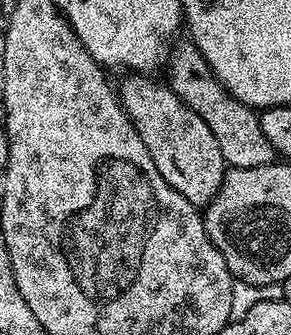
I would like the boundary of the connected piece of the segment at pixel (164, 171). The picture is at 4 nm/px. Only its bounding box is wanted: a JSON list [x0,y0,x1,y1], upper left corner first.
[118,75,226,207]

